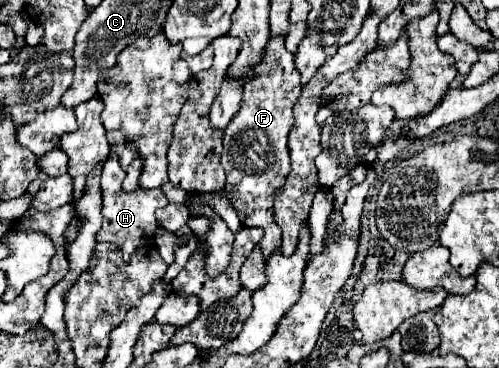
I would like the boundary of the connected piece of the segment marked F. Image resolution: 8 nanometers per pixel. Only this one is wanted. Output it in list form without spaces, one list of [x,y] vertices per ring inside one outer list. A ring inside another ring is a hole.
[[[270,36],[266,52],[262,52],[262,64],[258,64],[258,80],[242,86],[242,104],[238,116],[230,120],[224,130],[224,152],[222,166],[226,170],[226,186],[230,202],[234,204],[240,222],[246,226],[264,228],[264,238],[260,240],[262,256],[268,260],[282,244],[282,232],[272,216],[274,192],[284,184],[290,172],[288,154],[288,132],[294,124],[292,106],[300,96],[300,74],[294,66],[294,54],[286,50],[282,36]]]

